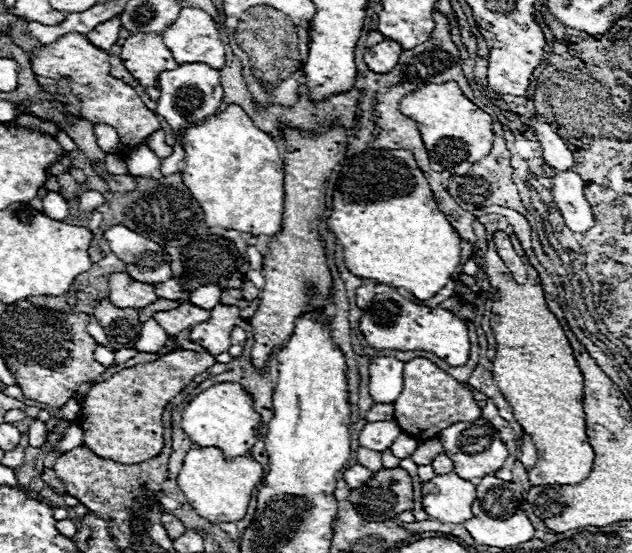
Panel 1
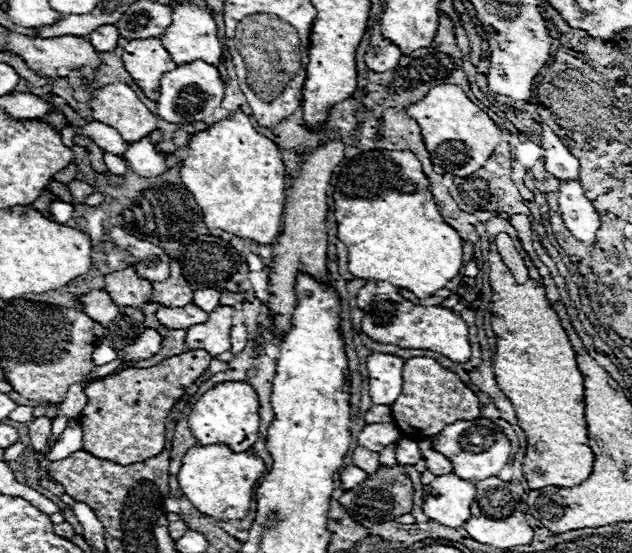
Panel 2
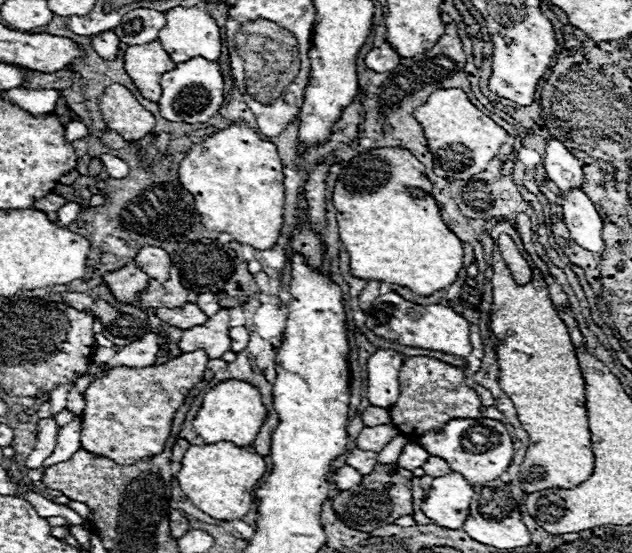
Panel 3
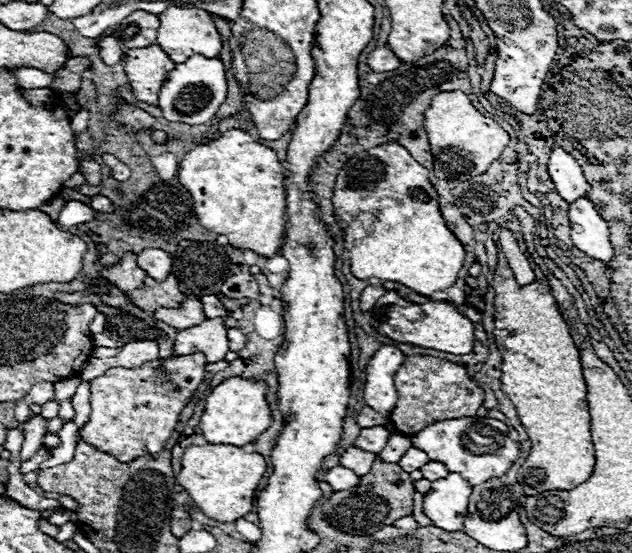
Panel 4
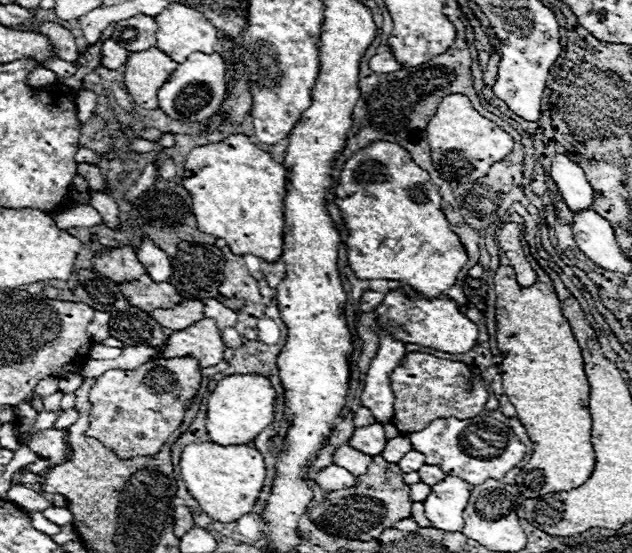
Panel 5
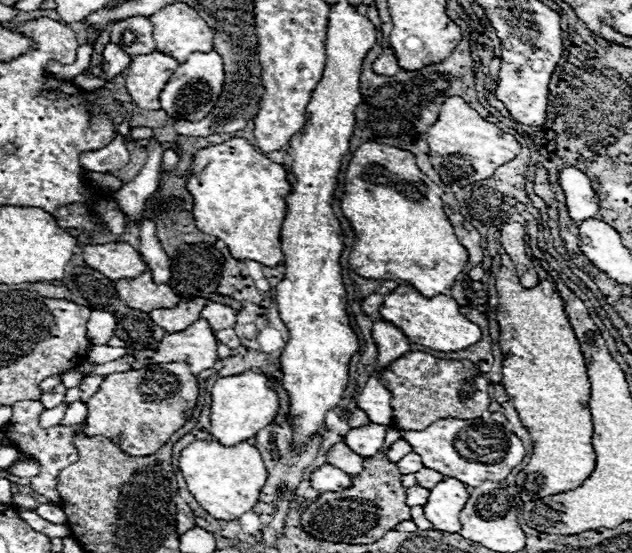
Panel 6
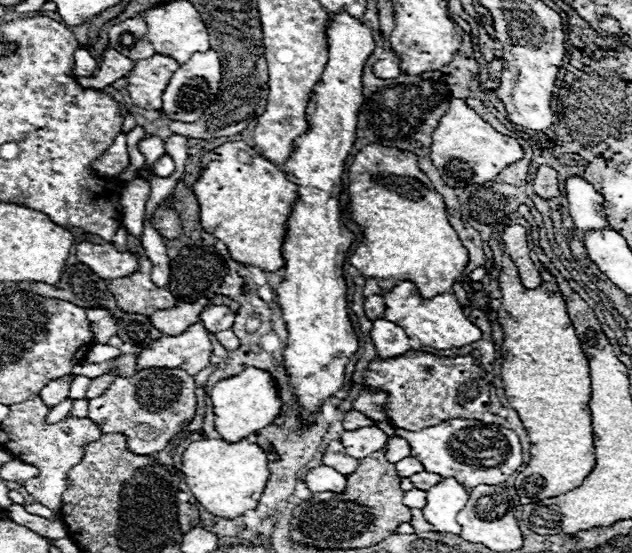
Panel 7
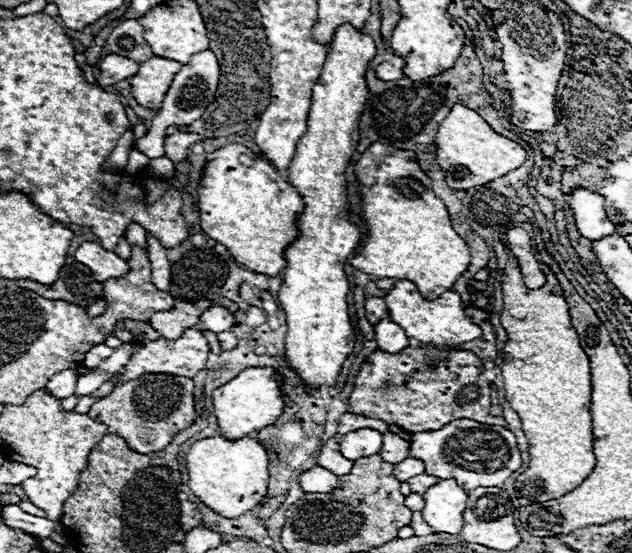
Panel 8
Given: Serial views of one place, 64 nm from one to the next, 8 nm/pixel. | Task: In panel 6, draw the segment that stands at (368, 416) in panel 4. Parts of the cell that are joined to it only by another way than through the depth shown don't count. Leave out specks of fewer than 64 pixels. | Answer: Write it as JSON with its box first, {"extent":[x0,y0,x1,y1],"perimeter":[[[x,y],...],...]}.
{"extent":[348,410,370,428],"perimeter":[[[352,410],[350,414],[348,414],[348,424],[350,424],[350,428],[360,428],[360,426],[368,426],[370,424],[370,418],[362,412],[362,410]]]}

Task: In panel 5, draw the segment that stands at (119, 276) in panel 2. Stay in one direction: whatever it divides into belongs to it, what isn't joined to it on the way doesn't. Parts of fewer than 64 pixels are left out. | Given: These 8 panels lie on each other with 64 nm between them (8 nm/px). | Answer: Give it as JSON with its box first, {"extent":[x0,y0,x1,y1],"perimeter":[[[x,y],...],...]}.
{"extent":[92,246,146,284],"perimeter":[[[130,246],[96,252],[92,258],[92,266],[106,278],[112,278],[112,282],[116,284],[132,282],[142,274],[146,274],[146,268],[138,262],[136,250]]]}

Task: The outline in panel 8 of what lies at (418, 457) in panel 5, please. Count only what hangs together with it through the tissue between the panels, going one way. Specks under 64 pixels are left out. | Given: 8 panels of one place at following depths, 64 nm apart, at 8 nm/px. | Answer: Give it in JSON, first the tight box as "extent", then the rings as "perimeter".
{"extent":[394,454,424,482],"perimeter":[[[410,454],[402,462],[394,464],[394,478],[400,482],[406,482],[406,480],[410,480],[422,472],[424,472],[424,462],[420,458],[410,456]]]}

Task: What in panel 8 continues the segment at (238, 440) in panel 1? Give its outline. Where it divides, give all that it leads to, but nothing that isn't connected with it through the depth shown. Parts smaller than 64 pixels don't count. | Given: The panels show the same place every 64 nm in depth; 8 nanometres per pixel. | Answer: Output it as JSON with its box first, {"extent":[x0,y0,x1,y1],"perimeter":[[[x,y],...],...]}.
{"extent":[212,366,284,440],"perimeter":[[[252,366],[242,370],[228,384],[220,386],[212,394],[214,416],[218,418],[218,426],[224,438],[238,440],[248,436],[250,432],[258,432],[264,426],[276,422],[284,410],[284,392],[278,372],[270,366]]]}

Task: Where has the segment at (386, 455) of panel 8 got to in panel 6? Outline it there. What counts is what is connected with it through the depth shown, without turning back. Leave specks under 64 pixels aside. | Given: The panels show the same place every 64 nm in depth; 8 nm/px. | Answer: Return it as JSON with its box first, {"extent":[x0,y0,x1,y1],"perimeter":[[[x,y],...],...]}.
{"extent":[386,438,412,462],"perimeter":[[[400,438],[400,440],[396,440],[390,448],[388,448],[388,452],[386,452],[386,458],[390,460],[390,462],[398,462],[400,458],[404,458],[406,454],[410,454],[412,452],[412,446],[404,440],[404,438]]]}

